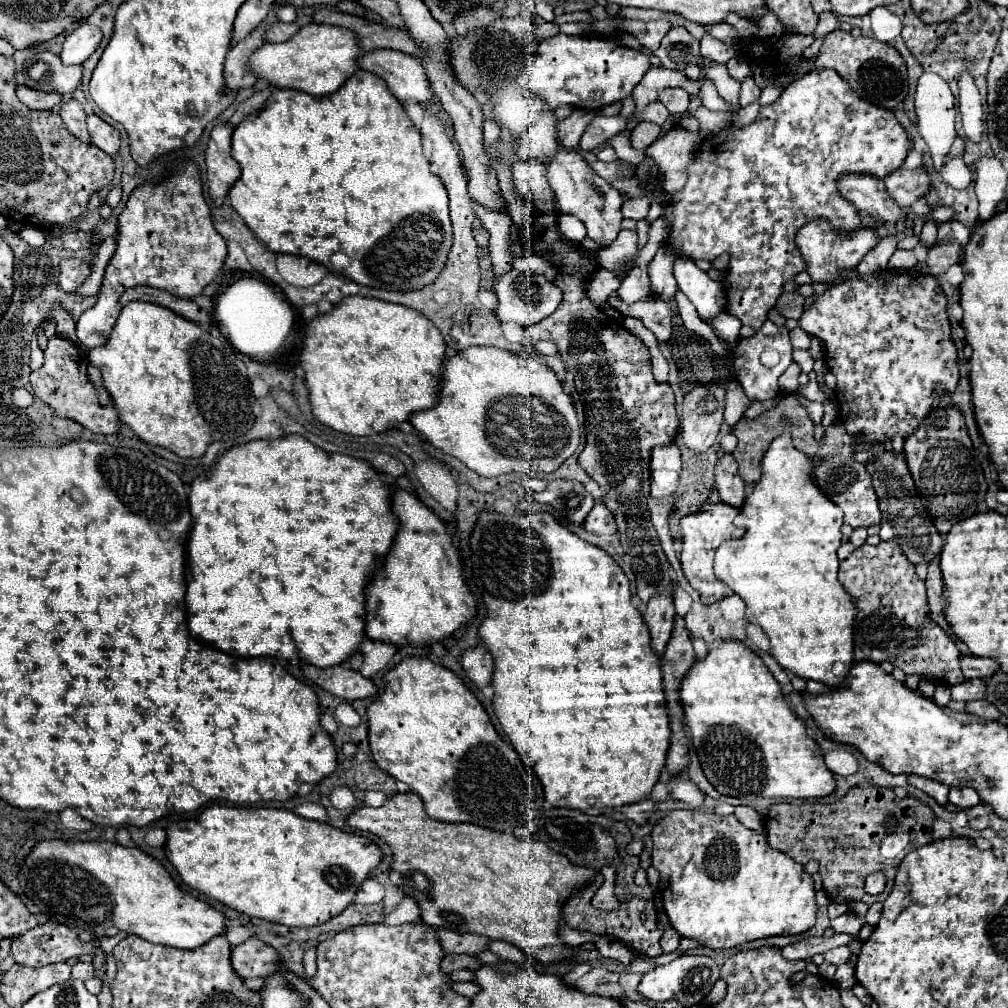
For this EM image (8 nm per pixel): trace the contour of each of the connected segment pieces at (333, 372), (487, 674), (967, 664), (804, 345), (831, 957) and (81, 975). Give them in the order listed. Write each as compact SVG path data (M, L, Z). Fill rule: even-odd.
M346 296L330 312L318 314L306 324L300 364L304 368L304 382L310 394L308 398L314 418L328 428L350 436L370 436L394 428L408 420L412 412L436 404L444 350L446 344L442 334L420 312L384 300Z
M476 646L476 648L470 648L462 654L462 668L466 672L466 676L478 686L478 688L484 688L490 684L492 680L492 672L494 672L494 666L492 666L492 656L486 648L482 646Z
M962 654L962 672L966 678L988 678L996 674L1000 666L992 658L978 658L974 654Z
M794 328L794 330L790 330L790 340L792 340L792 348L808 350L812 336L808 332L804 332L802 328Z
M840 946L840 948L828 950L828 952L824 954L824 960L826 960L826 962L830 962L830 964L834 964L834 966L838 966L838 964L844 964L844 962L848 962L850 954L852 954L850 946Z
M86 962L74 964L74 966L72 966L72 978L82 980L82 982L94 978L94 966L92 966L92 964L86 964Z

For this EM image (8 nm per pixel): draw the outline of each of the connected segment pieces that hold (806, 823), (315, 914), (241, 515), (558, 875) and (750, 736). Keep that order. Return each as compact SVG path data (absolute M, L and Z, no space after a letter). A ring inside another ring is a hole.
M856 786L848 790L848 794L834 804L804 804L804 806L792 806L786 802L772 804L764 820L764 830L766 830L768 844L792 856L796 862L806 864L812 858L820 862L818 872L822 876L824 890L828 892L828 898L832 902L850 904L860 900L870 906L874 902L884 902L888 898L894 884L894 874L902 856L912 848L928 844L932 840L930 830L932 830L934 818L936 818L934 812L912 796L906 796L904 800L894 802L892 788ZM890 834L908 834L906 850L902 850L896 858L886 858L880 852L882 840ZM874 872L886 874L886 888L882 894L870 896L864 890L864 882L866 882L866 876Z
M212 804L190 820L178 820L166 828L166 858L192 890L234 908L250 918L274 920L288 926L314 926L340 914L370 870L380 862L382 852L360 834L342 832L326 822L306 820L290 810L246 808Z
M298 434L282 436L276 440L252 440L244 446L232 446L230 450L226 450L218 458L218 462L210 468L204 480L194 478L190 484L188 504L192 514L192 532L188 540L184 600L186 600L188 630L194 638L202 642L210 642L218 650L232 656L242 656L242 658L274 656L274 658L286 660L298 658L318 668L342 664L352 652L358 650L358 644L364 638L364 620L366 620L364 586L366 586L366 580L372 578L374 570L380 568L382 558L388 554L392 546L392 538L398 528L398 520L390 510L390 490L368 462L356 460L344 454L324 452Z
M414 792L390 794L380 808L360 806L348 816L346 824L350 828L380 836L392 848L390 868L402 874L404 882L400 884L400 888L406 896L416 898L422 910L424 924L510 942L542 964L564 960L570 956L570 948L566 948L558 938L560 908L576 888L592 880L592 870L570 864L564 854L550 850L540 840L518 840L514 834L496 832L476 824L432 820L426 816L422 800Z
M726 640L726 642L720 642L716 644L714 648L708 650L708 654L702 658L702 660L696 660L692 664L692 668L686 672L686 676L682 678L680 682L680 704L682 704L682 710L684 710L684 726L688 728L690 732L690 740L692 740L692 746L698 754L698 760L700 760L700 766L702 766L702 772L704 776L708 778L708 782L720 792L720 794L726 794L726 796L748 796L748 794L756 794L756 796L762 796L762 798L816 798L816 796L826 796L826 794L832 794L834 788L836 788L836 782L834 782L834 776L832 772L824 766L824 758L822 758L822 750L818 748L818 744L806 734L806 728L804 724L792 714L792 710L788 708L788 704L784 702L782 698L782 690L778 686L778 682L774 680L774 676L770 674L770 670L764 666L762 658L750 650L744 642L740 640Z

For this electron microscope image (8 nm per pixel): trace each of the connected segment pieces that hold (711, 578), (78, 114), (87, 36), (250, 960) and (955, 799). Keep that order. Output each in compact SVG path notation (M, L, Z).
M706 502L698 512L690 512L680 518L680 530L682 530L680 564L682 564L686 580L690 582L694 590L700 592L704 604L714 604L720 598L732 594L732 590L724 582L720 582L716 574L712 572L712 560L714 560L714 552L720 546L720 542L728 538L740 538L740 534L744 534L744 528L734 526L736 514L738 514L738 508L734 506L728 506L724 502L716 502L716 504Z
M68 98L62 104L60 116L62 116L64 124L68 126L68 130L72 130L72 134L76 134L76 138L80 138L82 142L92 142L88 128L86 128L86 112L76 98Z
M80 24L64 40L64 46L62 46L62 52L60 52L62 64L66 64L66 66L82 64L96 50L100 40L102 40L100 28L90 26L90 24Z
M248 938L240 946L232 946L230 962L240 978L272 974L276 970L278 952L258 938Z
M950 788L950 794L948 794L948 800L950 804L958 806L958 808L972 808L980 802L980 796L974 788Z

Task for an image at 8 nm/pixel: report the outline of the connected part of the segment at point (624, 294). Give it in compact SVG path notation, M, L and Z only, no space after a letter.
M644 246L642 248L642 256L640 256L638 264L634 266L634 270L626 278L622 278L622 284L618 288L618 294L620 294L620 298L626 304L634 304L634 302L646 300L650 296L650 280L648 280L648 274L646 274L646 266L654 258L656 250L658 248Z

